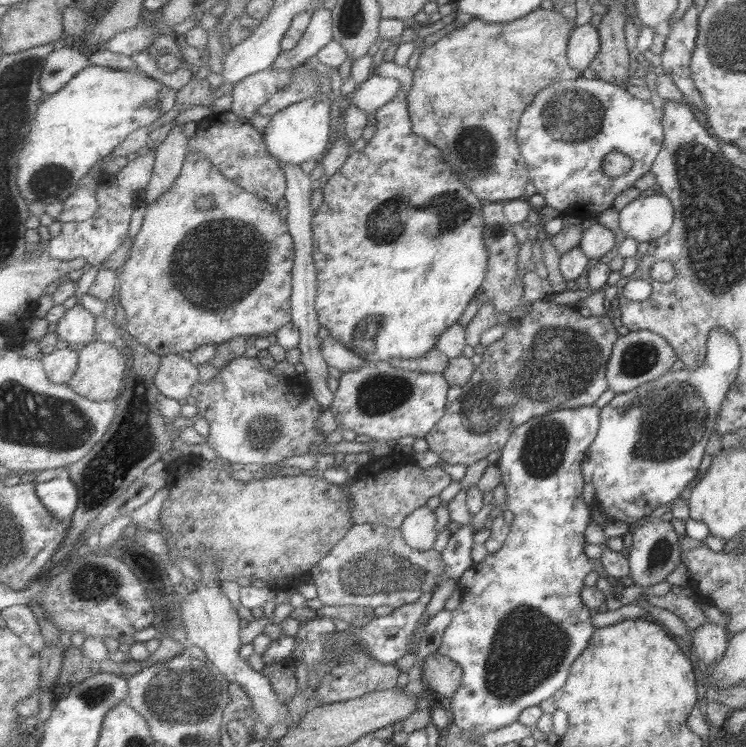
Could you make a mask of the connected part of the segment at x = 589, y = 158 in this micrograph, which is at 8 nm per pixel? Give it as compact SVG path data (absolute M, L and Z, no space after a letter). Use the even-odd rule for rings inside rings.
M582 76L560 80L538 92L522 116L519 130L518 140L537 193L562 215L583 221L612 208L620 192L651 170L664 146L663 122L650 101L639 100L616 84ZM608 152L622 152L632 158L630 171L618 178L606 178L602 160Z

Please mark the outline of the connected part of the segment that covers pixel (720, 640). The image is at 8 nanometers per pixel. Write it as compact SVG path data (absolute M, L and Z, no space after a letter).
M709 621L704 626L694 628L693 646L697 656L707 666L718 662L724 656L728 642L728 634L719 624Z

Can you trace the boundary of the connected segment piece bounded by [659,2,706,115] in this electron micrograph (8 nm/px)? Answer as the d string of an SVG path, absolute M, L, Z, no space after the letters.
M692 2L692 5L683 18L670 23L670 34L666 36L659 64L666 74L672 77L672 81L685 97L686 103L690 104L697 114L702 115L706 103L696 89L690 71L690 58L699 32L699 13L696 3Z

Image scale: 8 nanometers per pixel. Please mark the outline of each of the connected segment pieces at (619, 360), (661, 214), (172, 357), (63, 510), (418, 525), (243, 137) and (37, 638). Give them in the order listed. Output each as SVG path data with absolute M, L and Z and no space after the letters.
M646 329L629 331L625 336L619 335L606 366L606 378L610 390L615 394L630 392L650 380L660 378L662 374L671 369L678 356L674 348L668 344L662 335Z
M661 192L638 197L619 211L622 233L636 242L650 242L665 236L674 222L671 200Z
M179 353L166 355L156 384L166 396L185 402L188 396L193 396L194 386L201 380L200 367L192 358L188 360Z
M68 474L39 484L37 490L46 507L58 519L72 521L81 504L81 493Z
M426 506L406 519L401 529L410 546L428 551L436 546L442 528L438 528L436 512Z
M232 110L213 113L201 121L198 132L190 139L190 150L200 152L204 158L212 160L226 176L272 204L278 204L282 198L287 198L288 175L280 160L270 152L265 133Z
M16 604L3 612L7 626L22 636L24 640L38 652L42 652L47 646L47 640L43 633L42 623L38 615L30 605Z

